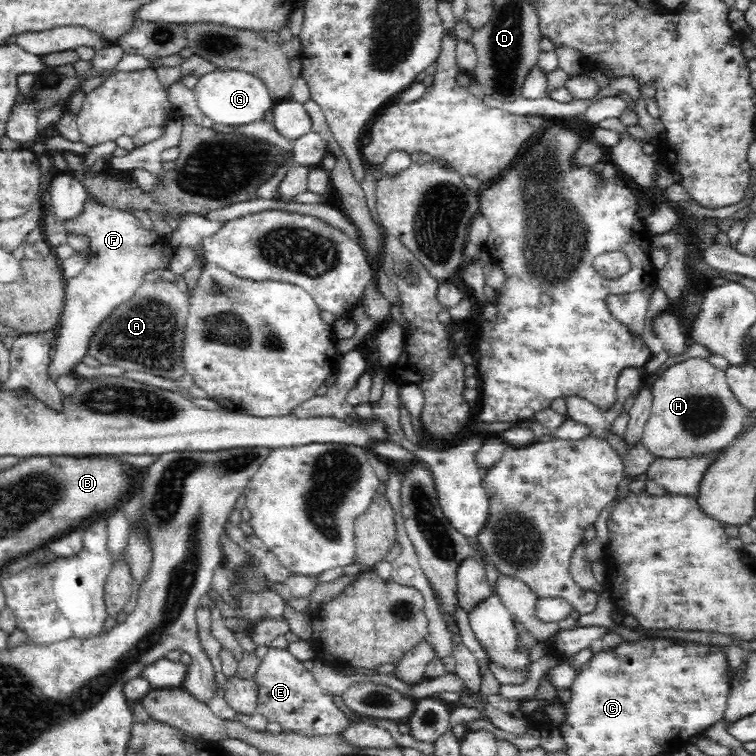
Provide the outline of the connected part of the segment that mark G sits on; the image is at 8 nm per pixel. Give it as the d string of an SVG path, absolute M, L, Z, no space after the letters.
M216 69L203 74L193 88L196 105L202 114L216 124L224 126L244 126L263 118L266 111L270 111L279 101L270 95L265 82L248 74L246 71Z

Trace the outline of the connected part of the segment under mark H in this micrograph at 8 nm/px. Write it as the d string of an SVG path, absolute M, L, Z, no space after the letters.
M690 358L666 368L652 385L654 402L646 422L642 444L658 458L690 458L712 453L728 446L742 432L747 410L738 402L728 385L725 372L704 358Z

